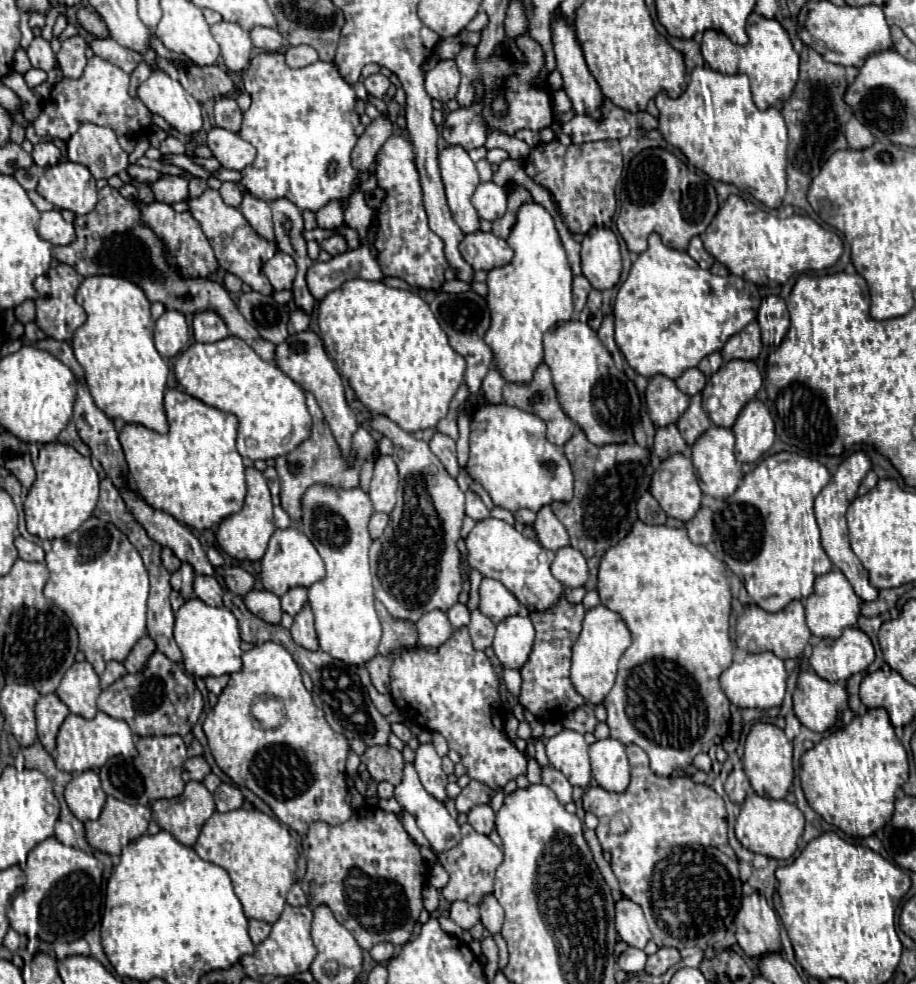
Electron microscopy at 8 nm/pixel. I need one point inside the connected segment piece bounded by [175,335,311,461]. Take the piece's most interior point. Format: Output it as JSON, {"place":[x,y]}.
{"place":[228,375]}

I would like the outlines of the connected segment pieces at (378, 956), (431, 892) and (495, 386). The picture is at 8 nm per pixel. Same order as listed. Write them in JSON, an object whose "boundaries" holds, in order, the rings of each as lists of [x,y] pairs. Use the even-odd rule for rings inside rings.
{"boundaries":[[[[377,943],[377,945],[371,949],[371,957],[373,957],[377,963],[387,963],[393,955],[395,955],[395,947],[393,947],[391,943]]],[[[427,885],[423,889],[423,903],[425,903],[425,909],[429,913],[433,913],[437,909],[437,903],[439,903],[439,891],[433,887],[433,885]]],[[[491,367],[491,371],[483,379],[483,393],[491,405],[499,405],[503,401],[503,385],[505,385],[505,381],[497,373],[497,369]]]]}

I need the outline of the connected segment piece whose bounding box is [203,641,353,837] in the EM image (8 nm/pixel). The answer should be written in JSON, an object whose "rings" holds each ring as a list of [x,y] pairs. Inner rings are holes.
{"rings":[[[267,641],[243,653],[241,671],[231,675],[217,705],[207,713],[203,731],[219,769],[235,785],[247,787],[261,797],[277,819],[301,837],[315,821],[339,825],[353,815],[353,809],[345,803],[345,761],[351,743],[327,725],[323,711],[315,707],[311,693],[303,687],[297,663],[283,645]],[[259,695],[273,695],[283,701],[283,725],[261,729],[253,721],[251,703]]]}

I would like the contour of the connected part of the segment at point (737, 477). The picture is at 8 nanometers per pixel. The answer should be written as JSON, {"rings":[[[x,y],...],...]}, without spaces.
{"rings":[[[711,427],[695,441],[691,459],[699,473],[703,493],[707,493],[715,499],[727,499],[737,489],[737,485],[741,481],[741,467],[735,461],[733,449],[735,449],[735,437],[733,437],[731,429],[723,429],[723,427]]]}

